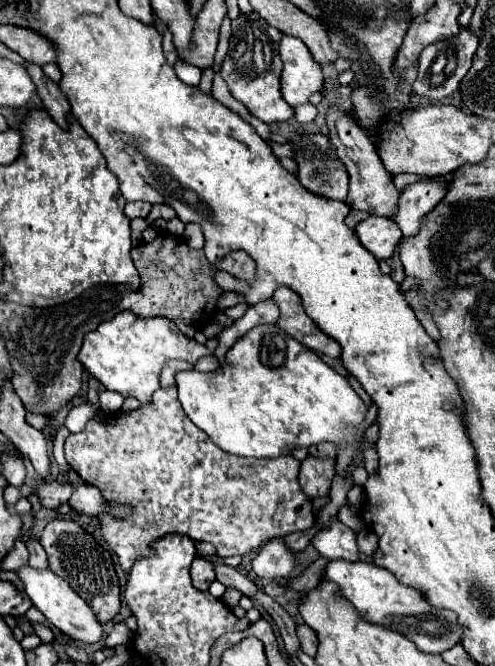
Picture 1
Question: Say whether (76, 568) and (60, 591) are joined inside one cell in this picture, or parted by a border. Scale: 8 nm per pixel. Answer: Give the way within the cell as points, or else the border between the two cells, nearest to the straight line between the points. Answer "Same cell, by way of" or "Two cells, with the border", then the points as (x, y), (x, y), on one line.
Two cells, with the border (48, 567), (55, 574), (64, 578), (71, 585), (71, 588), (83, 600), (87, 601), (87, 604), (94, 610), (94, 613)

